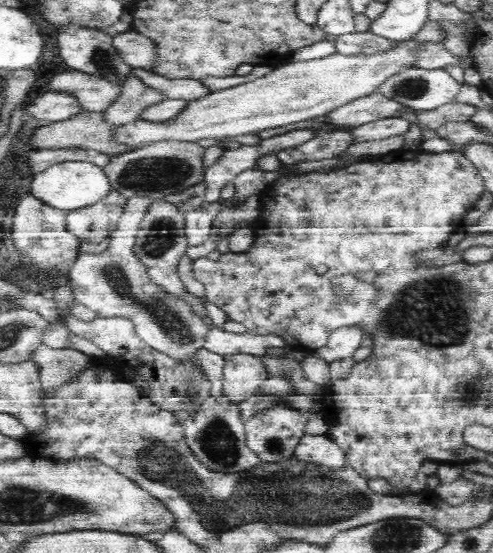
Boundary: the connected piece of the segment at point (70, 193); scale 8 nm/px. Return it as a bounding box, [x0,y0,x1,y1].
[30,161,112,212]

